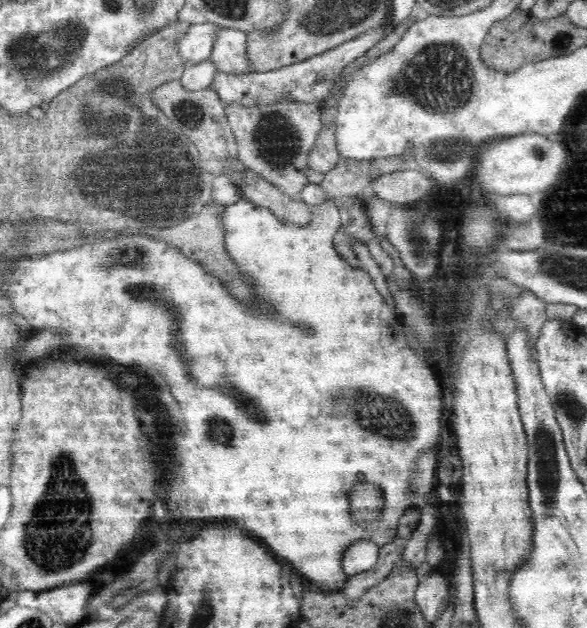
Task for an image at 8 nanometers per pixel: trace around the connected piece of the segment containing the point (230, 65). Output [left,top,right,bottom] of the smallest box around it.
[209,29,254,73]

